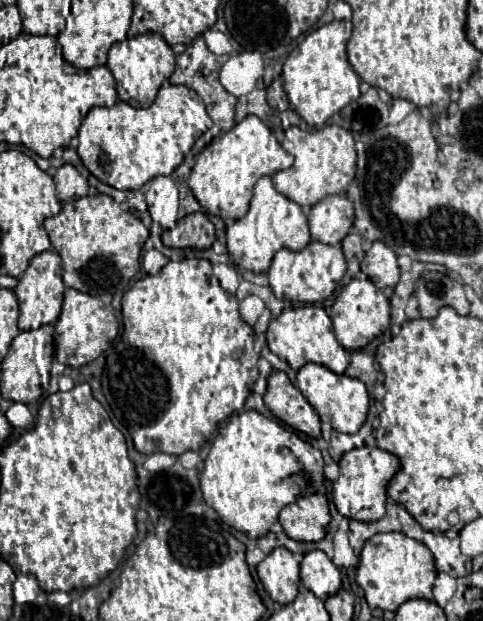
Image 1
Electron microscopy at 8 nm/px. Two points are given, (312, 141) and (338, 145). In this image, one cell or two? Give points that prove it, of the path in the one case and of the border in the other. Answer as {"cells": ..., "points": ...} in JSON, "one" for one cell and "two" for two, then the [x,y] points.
{"cells":"one","points":[[329,134]]}

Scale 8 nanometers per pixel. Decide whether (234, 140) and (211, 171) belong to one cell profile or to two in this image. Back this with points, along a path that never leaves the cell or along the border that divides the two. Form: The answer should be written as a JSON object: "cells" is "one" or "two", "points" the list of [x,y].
{"cells":"one","points":[[224,157]]}

